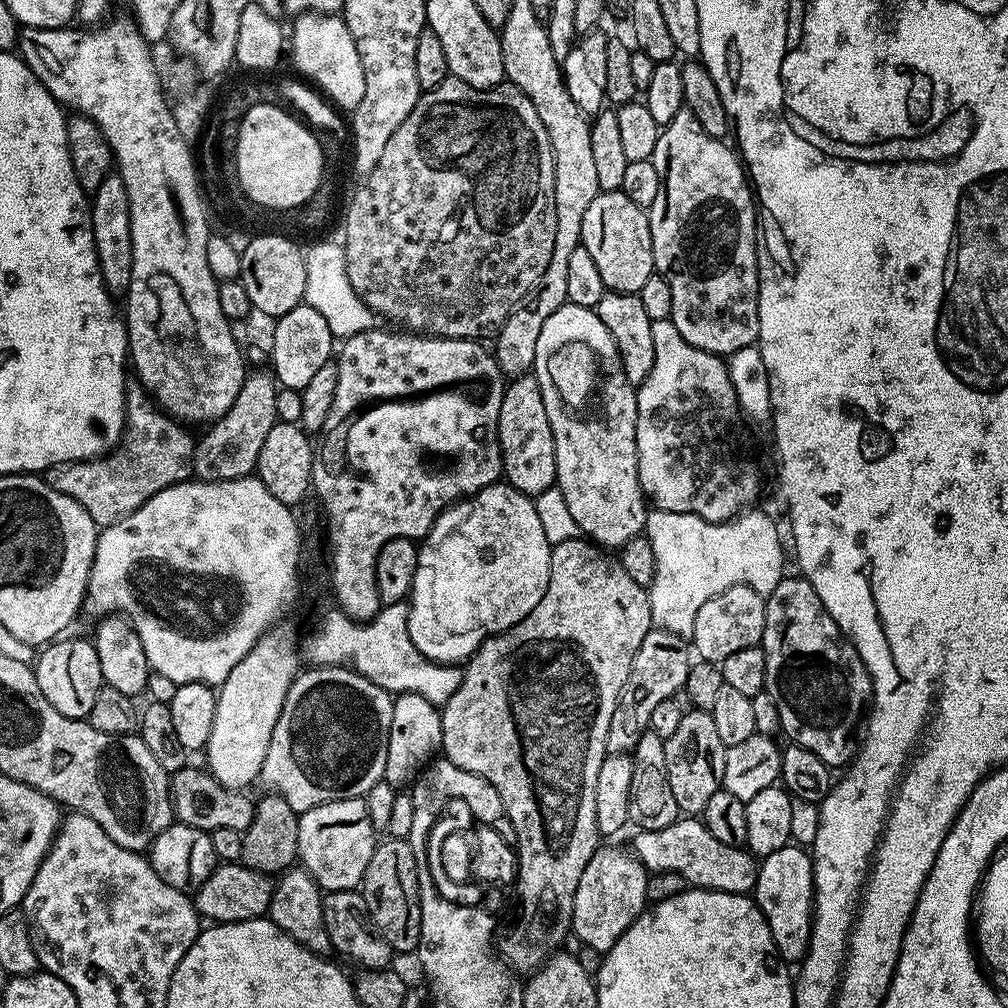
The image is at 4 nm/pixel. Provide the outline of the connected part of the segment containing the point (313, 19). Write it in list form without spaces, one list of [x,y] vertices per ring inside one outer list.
[[[306,12],[295,17],[290,24],[290,60],[301,77],[307,78],[337,109],[354,110],[358,102],[362,102],[362,94],[366,94],[366,74],[362,70],[362,58],[358,58],[358,46],[354,46],[354,38],[343,18],[327,12]]]

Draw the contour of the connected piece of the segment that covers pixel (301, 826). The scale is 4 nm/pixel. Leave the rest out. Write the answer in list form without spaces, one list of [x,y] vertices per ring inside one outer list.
[[[367,799],[326,802],[299,813],[299,817],[296,855],[304,871],[316,879],[324,892],[359,889],[378,843],[378,832],[370,822]]]

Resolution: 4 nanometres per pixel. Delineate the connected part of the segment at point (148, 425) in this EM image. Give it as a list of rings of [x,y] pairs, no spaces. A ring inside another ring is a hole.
[[[129,383],[124,407],[124,435],[118,447],[95,460],[50,466],[43,472],[42,479],[58,490],[58,494],[74,498],[97,526],[113,524],[141,508],[154,494],[172,484],[183,484],[193,475],[194,436],[192,440],[187,430],[181,421],[169,416],[139,383]]]

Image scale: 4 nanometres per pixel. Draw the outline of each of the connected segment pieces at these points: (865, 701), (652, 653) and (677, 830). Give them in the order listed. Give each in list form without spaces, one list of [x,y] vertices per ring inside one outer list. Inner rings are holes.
[[[789,575],[787,578],[780,580],[778,586],[774,586],[774,590],[766,597],[764,602],[764,609],[766,610],[766,626],[764,627],[764,638],[762,641],[762,647],[766,654],[766,682],[764,683],[764,691],[770,694],[770,698],[774,698],[774,706],[778,706],[778,718],[780,719],[783,735],[788,735],[787,739],[791,743],[802,746],[814,754],[818,754],[818,758],[822,758],[822,762],[826,762],[829,768],[840,770],[853,759],[854,740],[852,744],[852,731],[855,730],[856,723],[859,720],[861,723],[862,717],[869,707],[870,697],[872,696],[872,679],[868,676],[866,666],[862,662],[856,647],[845,636],[843,630],[838,626],[838,622],[834,622],[834,618],[830,618],[826,606],[822,606],[822,598],[818,598],[814,586],[810,586],[810,582],[799,575],[796,575],[797,577],[791,576]]]
[[[652,629],[646,634],[634,656],[634,662],[631,663],[626,686],[619,694],[618,706],[614,708],[614,715],[610,720],[606,738],[609,755],[635,751],[642,734],[650,730],[650,717],[655,707],[665,700],[673,699],[677,691],[683,689],[691,665],[692,652],[683,637],[660,629]]]
[[[677,818],[662,830],[640,830],[630,843],[631,851],[644,863],[649,873],[673,872],[689,885],[709,888],[715,892],[748,894],[756,886],[757,857],[747,847],[735,848],[718,842],[700,818]]]

